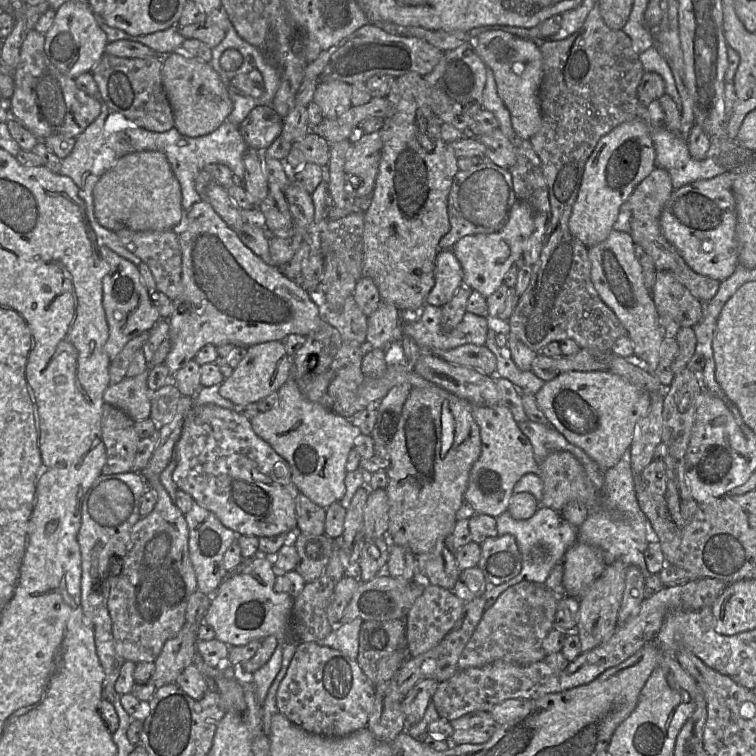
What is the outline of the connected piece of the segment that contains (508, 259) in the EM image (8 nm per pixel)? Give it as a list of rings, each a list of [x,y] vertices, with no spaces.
[[[522,200],[513,204],[507,223],[498,232],[469,235],[458,240],[452,247],[463,270],[463,284],[487,298],[503,283],[503,278],[513,263],[522,256],[524,243],[534,229],[533,210]]]

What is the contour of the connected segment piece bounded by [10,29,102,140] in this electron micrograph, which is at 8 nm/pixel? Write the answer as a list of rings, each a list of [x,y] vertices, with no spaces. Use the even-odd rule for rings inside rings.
[[[35,29],[27,31],[20,49],[19,64],[13,72],[14,93],[10,98],[10,115],[39,140],[51,135],[75,139],[99,116],[102,102],[99,98],[93,98],[79,90],[73,79],[61,74],[52,65],[45,53],[44,41],[44,35]]]

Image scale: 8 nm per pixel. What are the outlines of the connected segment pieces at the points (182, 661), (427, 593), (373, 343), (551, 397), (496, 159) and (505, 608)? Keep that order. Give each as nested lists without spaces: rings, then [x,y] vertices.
[[[187,622],[178,635],[168,640],[157,659],[152,680],[156,688],[174,684],[185,668],[193,663],[196,653],[197,634],[191,631]]]
[[[426,583],[422,593],[404,618],[408,656],[418,656],[439,644],[456,624],[461,616],[464,604],[465,602],[459,599],[453,591]]]
[[[381,302],[367,317],[366,349],[385,349],[391,343],[400,341],[400,311],[392,304]]]
[[[568,371],[544,383],[534,395],[536,403],[549,421],[571,444],[581,448],[594,460],[601,472],[616,465],[628,450],[639,422],[651,405],[650,394],[609,371]]]
[[[499,128],[476,138],[485,147],[485,159],[507,170],[515,164],[516,144],[510,141]]]
[[[521,581],[502,592],[492,606],[487,608],[471,638],[465,645],[458,669],[478,668],[497,661],[528,665],[543,661],[546,654],[542,642],[554,628],[554,621],[547,618],[544,601],[547,588],[544,584]]]

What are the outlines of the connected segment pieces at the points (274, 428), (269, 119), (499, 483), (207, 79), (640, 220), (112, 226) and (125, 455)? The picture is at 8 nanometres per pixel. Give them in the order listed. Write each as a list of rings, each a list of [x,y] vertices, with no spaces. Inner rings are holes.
[[[291,361],[291,375],[288,378],[288,380],[279,388],[277,403],[269,411],[258,412],[258,414],[250,420],[250,423],[251,423],[253,431],[257,434],[257,436],[259,436],[261,439],[266,441],[271,446],[271,448],[288,463],[290,470],[291,470],[291,480],[294,483],[294,485],[297,487],[300,493],[302,493],[304,496],[310,499],[313,503],[317,504],[318,506],[324,509],[328,508],[332,503],[340,502],[340,500],[344,497],[345,492],[346,492],[344,481],[345,481],[345,477],[347,474],[346,462],[348,459],[348,455],[350,451],[354,448],[355,440],[362,433],[359,428],[351,424],[349,419],[336,414],[335,412],[326,408],[320,403],[309,401],[303,395],[303,393],[299,390],[297,384],[292,378],[292,361]]]
[[[271,106],[255,107],[238,126],[247,147],[261,153],[281,135],[282,129],[282,118]]]
[[[473,405],[472,416],[479,427],[481,440],[481,453],[478,460],[472,465],[464,498],[474,508],[475,513],[485,514],[494,518],[508,509],[514,485],[527,473],[537,473],[538,464],[533,455],[532,445],[529,439],[520,431],[511,411],[500,405],[480,406]]]
[[[182,51],[170,53],[162,61],[161,79],[166,97],[173,111],[174,128],[188,137],[212,133],[232,111],[229,87],[220,79],[209,63],[190,57]]]
[[[655,168],[635,187],[628,198],[631,209],[630,236],[634,245],[641,246],[652,258],[656,271],[668,272],[673,275],[678,282],[686,287],[705,306],[716,295],[720,281],[698,274],[689,268],[675,247],[666,240],[660,227],[662,209],[670,199],[673,191],[670,174],[663,168]]]
[[[142,151],[127,154],[107,170],[93,189],[94,215],[101,226],[114,232],[121,229],[132,231],[165,231],[180,229],[185,210],[182,208],[180,184],[175,177],[167,157],[158,151]]]
[[[103,404],[101,435],[106,450],[102,474],[119,474],[132,471],[140,438],[134,421],[121,409]]]

